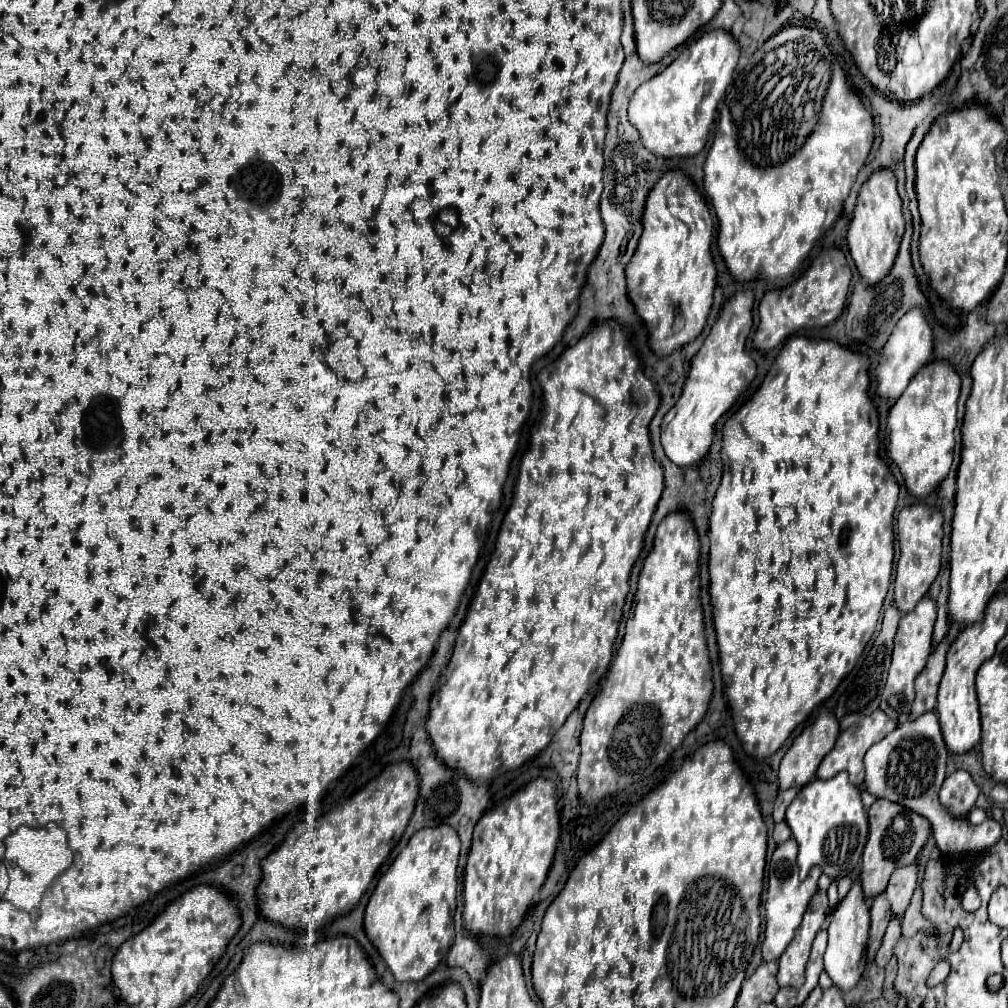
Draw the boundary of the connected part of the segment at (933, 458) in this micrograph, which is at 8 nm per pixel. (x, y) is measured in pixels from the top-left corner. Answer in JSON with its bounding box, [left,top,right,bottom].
[888,362,960,496]

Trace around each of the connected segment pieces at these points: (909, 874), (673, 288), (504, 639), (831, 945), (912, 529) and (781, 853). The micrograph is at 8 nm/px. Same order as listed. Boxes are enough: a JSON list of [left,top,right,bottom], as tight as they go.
[[886,864,918,916],[626,170,716,356],[426,320,664,784],[824,880,870,992],[894,504,942,614],[762,838,822,962]]

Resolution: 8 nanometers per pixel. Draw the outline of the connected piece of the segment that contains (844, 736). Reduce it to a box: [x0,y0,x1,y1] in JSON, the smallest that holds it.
[816,710,898,786]

